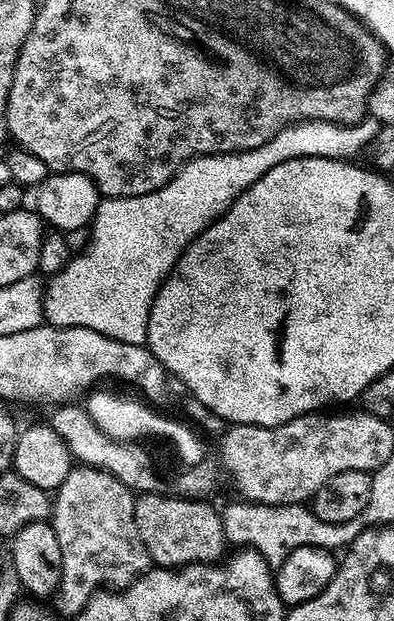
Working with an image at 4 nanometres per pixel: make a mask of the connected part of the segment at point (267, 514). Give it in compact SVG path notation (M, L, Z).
M236 501L230 506L222 505L219 510L226 543L233 545L234 542L234 547L258 550L273 568L281 566L287 555L295 552L295 548L321 546L324 550L337 552L337 549L340 551L348 547L363 532L361 522L347 520L343 524L327 524L305 504L268 506L262 502Z

